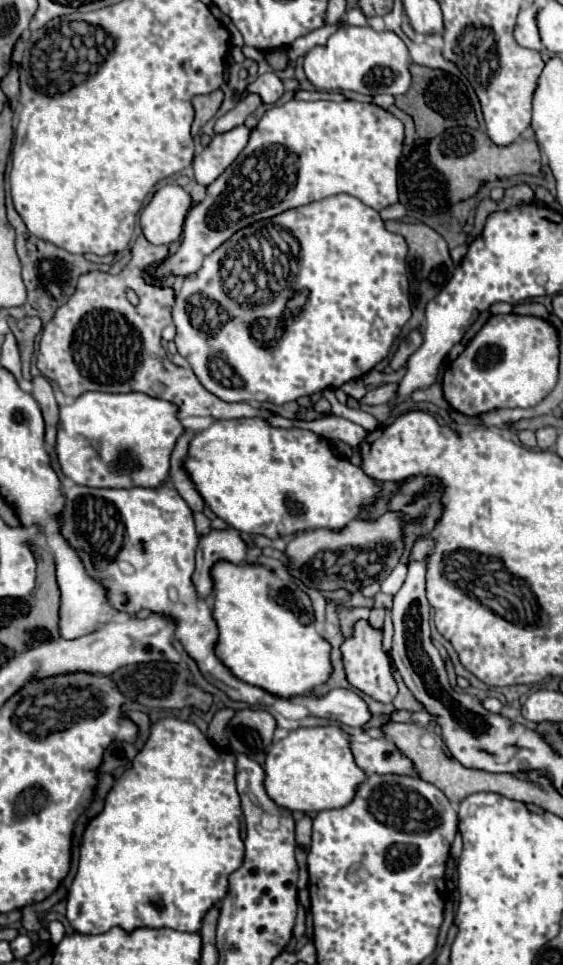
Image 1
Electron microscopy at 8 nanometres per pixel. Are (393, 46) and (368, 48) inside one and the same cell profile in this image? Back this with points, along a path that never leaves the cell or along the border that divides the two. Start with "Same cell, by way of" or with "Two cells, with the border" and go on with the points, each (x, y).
Same cell, by way of (381, 45)

